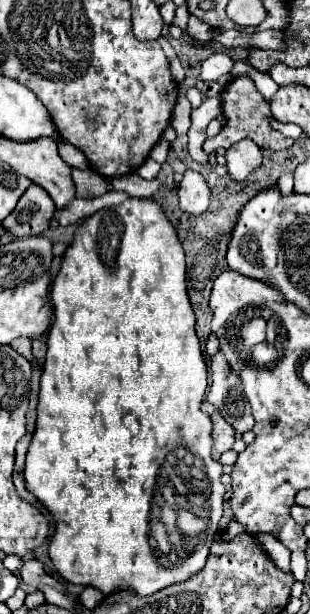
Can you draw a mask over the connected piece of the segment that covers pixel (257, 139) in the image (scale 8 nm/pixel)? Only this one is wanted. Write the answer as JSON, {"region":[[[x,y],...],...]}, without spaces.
{"region":[[[234,77],[224,87],[220,97],[222,97],[222,111],[224,111],[226,123],[216,137],[206,139],[206,143],[204,143],[206,153],[216,151],[220,147],[228,149],[232,143],[242,141],[242,139],[252,139],[260,149],[270,149],[270,151],[282,151],[282,149],[288,149],[294,143],[292,139],[284,137],[280,131],[276,131],[272,127],[274,117],[272,117],[272,111],[270,111],[270,101],[264,99],[264,95],[256,89],[256,85],[252,83],[250,77]]]}

